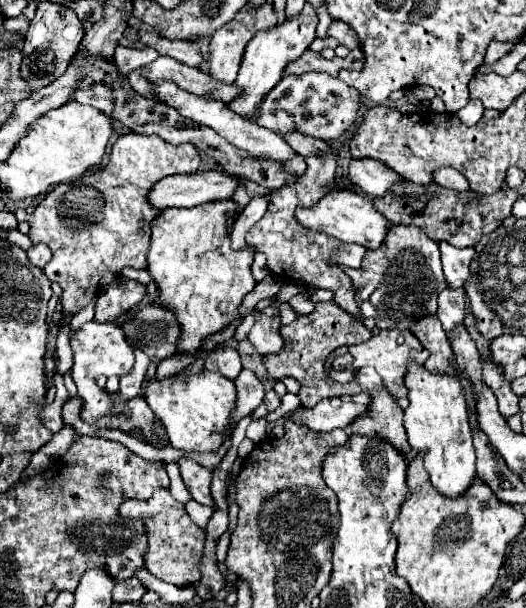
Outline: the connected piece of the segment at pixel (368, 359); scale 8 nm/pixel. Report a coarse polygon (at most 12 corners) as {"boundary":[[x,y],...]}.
{"boundary":[[384,329],[352,345],[346,371],[330,369],[348,383],[354,371],[372,365],[396,399],[408,395],[408,363],[430,353],[412,331]]}

